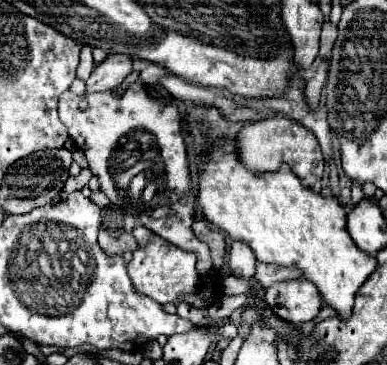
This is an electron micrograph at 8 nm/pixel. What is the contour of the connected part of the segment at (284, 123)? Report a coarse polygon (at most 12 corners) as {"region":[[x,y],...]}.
{"region":[[285,115],[245,125],[241,161],[253,171],[287,163],[305,187],[325,161],[315,135]]}

